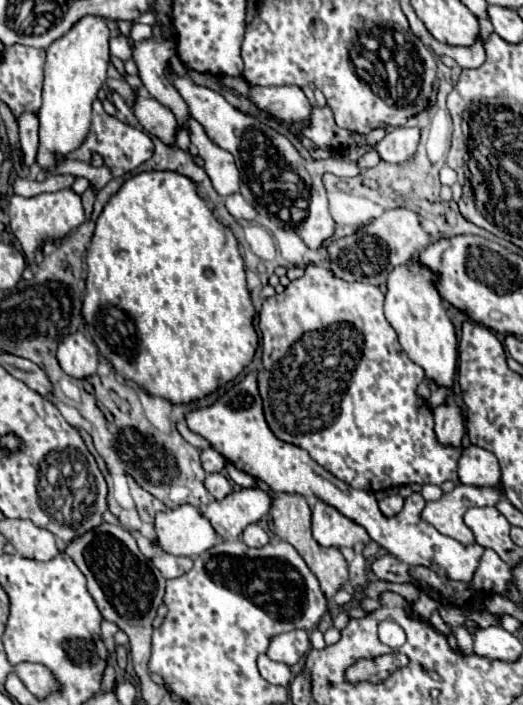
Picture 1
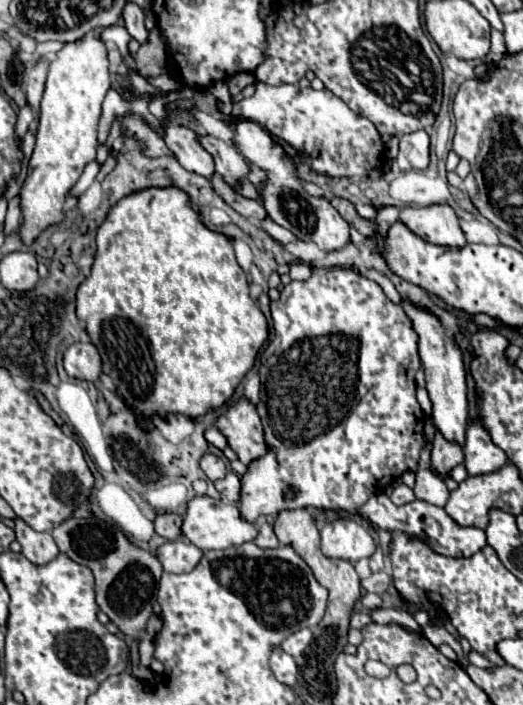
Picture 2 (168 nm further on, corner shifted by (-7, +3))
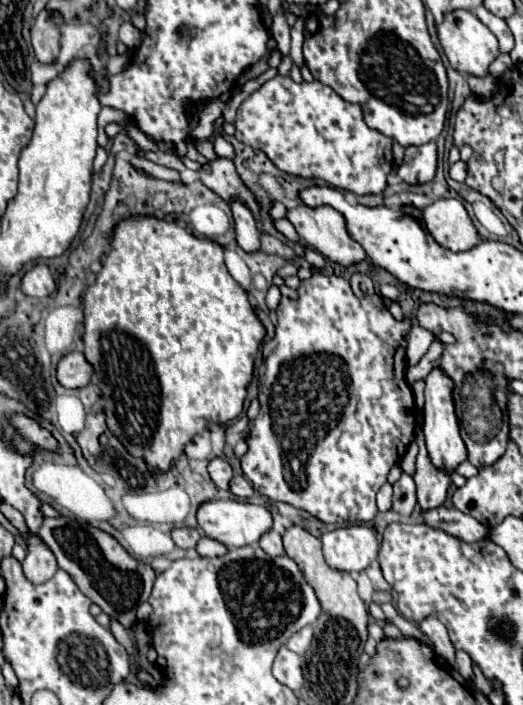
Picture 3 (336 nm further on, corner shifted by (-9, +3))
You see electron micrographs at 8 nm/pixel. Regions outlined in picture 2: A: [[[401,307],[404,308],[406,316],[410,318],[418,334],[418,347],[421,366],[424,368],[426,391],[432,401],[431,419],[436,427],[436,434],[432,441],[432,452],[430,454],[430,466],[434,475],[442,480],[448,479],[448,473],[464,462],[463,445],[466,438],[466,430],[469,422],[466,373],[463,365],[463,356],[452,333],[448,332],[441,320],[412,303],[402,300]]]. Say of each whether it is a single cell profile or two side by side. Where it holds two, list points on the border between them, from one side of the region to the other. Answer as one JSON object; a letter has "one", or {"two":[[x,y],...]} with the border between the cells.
{"A":{"two":[[436,432],[439,432],[448,441],[456,442],[462,446]]}}

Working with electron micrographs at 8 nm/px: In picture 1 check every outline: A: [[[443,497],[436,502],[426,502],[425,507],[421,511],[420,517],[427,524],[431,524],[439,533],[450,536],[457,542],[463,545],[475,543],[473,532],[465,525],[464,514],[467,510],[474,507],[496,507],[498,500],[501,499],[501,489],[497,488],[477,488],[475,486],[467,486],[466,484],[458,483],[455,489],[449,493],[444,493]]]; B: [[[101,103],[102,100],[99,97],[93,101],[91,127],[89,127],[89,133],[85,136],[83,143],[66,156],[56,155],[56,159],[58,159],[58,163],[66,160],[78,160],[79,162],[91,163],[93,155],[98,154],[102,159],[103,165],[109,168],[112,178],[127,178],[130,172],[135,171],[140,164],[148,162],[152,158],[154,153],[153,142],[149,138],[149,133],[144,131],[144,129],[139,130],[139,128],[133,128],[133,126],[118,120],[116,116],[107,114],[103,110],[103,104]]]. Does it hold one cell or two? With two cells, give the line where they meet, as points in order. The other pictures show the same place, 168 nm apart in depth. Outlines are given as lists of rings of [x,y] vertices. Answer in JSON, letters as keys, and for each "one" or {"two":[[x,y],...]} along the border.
{"A":"one","B":"one"}

